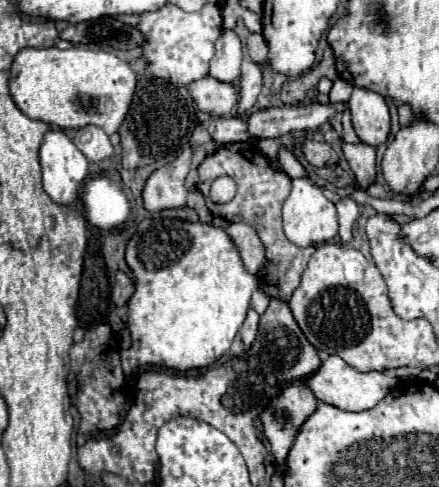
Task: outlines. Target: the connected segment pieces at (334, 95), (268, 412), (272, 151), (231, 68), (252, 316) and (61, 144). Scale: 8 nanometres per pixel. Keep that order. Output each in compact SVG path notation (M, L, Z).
M336 79L328 97L330 97L330 103L346 103L350 99L350 93L352 93L352 85L348 81Z
M296 381L294 385L288 385L260 415L264 423L264 435L268 437L270 449L280 467L284 467L290 445L294 443L302 421L314 413L316 403L318 401L306 383Z
M262 139L260 143L258 143L258 149L268 157L268 159L276 159L276 155L278 155L278 143L276 143L276 139Z
M220 29L214 43L214 57L210 61L210 75L218 81L236 81L240 77L242 65L242 43L232 29Z
M250 307L248 315L246 315L246 321L242 325L242 341L244 341L244 349L248 349L252 345L252 339L256 337L256 331L258 331L258 313Z
M50 129L46 133L42 149L40 149L40 165L42 165L44 191L50 195L50 199L58 205L64 205L64 207L76 205L78 191L88 175L88 161L86 161L86 157L82 157L82 153L66 137L66 133L62 129Z

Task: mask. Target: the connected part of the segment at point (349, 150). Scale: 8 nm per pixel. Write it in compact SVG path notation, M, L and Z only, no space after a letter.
M342 141L342 153L344 153L348 165L352 167L354 175L358 179L358 185L362 189L368 187L368 183L376 181L376 167L374 167L376 153L374 153L372 145Z

